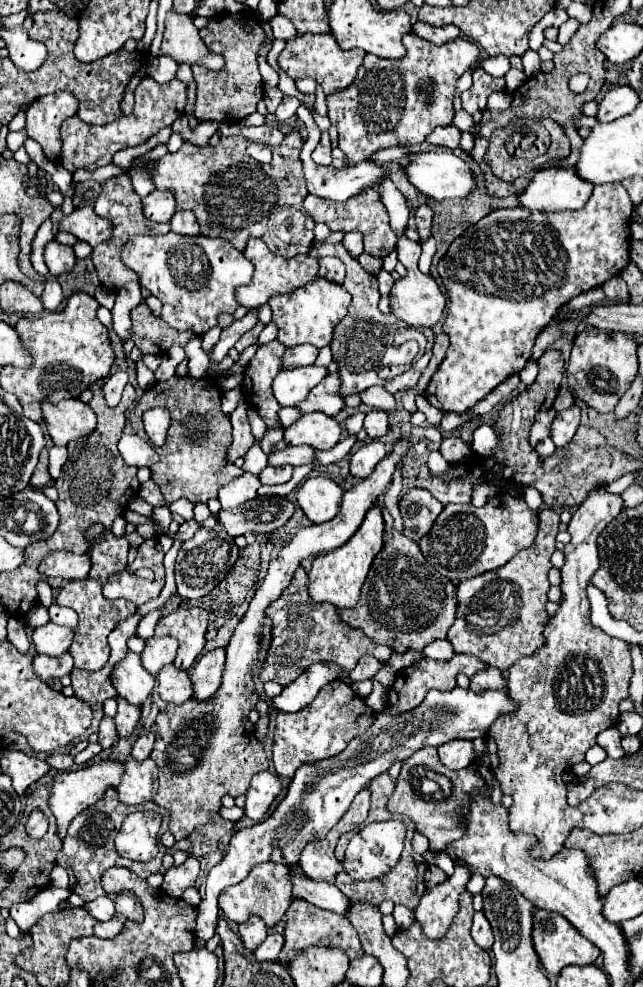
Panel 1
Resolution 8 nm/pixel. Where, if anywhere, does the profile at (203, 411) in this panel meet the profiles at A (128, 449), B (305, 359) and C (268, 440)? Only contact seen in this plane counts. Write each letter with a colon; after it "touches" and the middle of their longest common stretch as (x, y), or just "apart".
A: touches (158, 458)
B: apart
C: apart

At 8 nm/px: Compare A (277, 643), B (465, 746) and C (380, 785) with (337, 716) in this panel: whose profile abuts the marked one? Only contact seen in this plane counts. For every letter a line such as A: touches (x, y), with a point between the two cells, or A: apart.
A: touches (344, 682)
B: apart
C: apart

